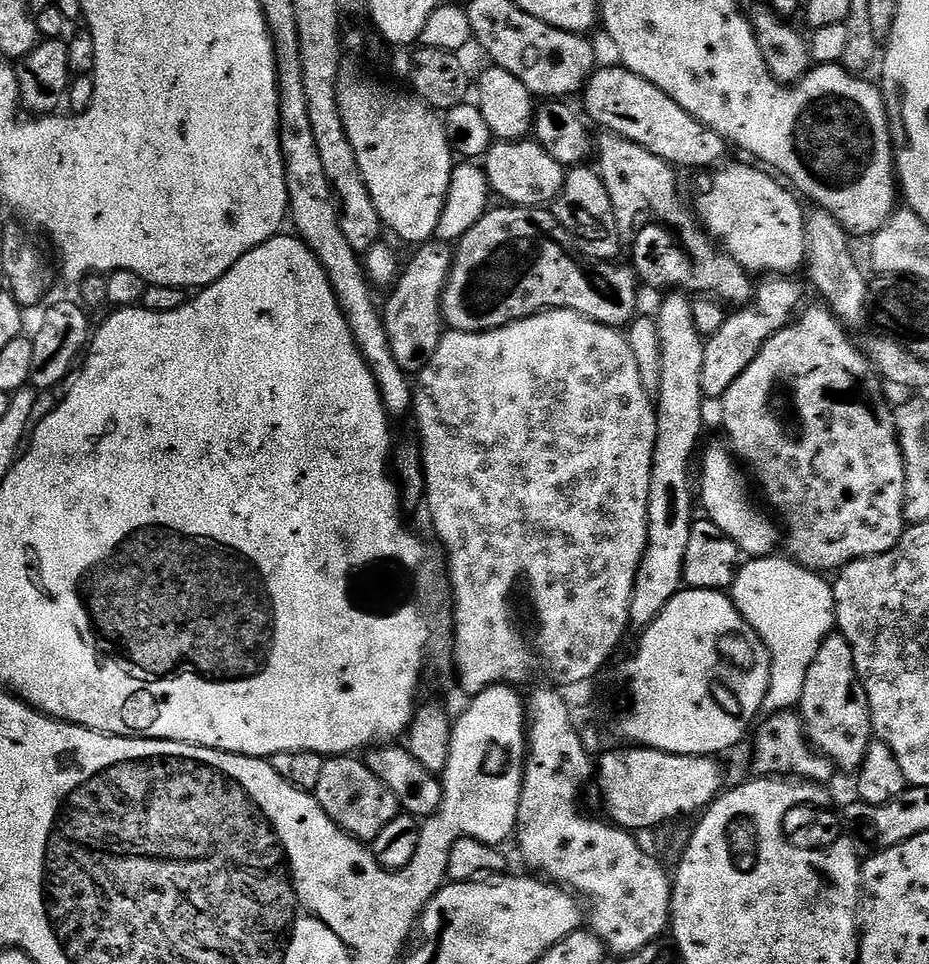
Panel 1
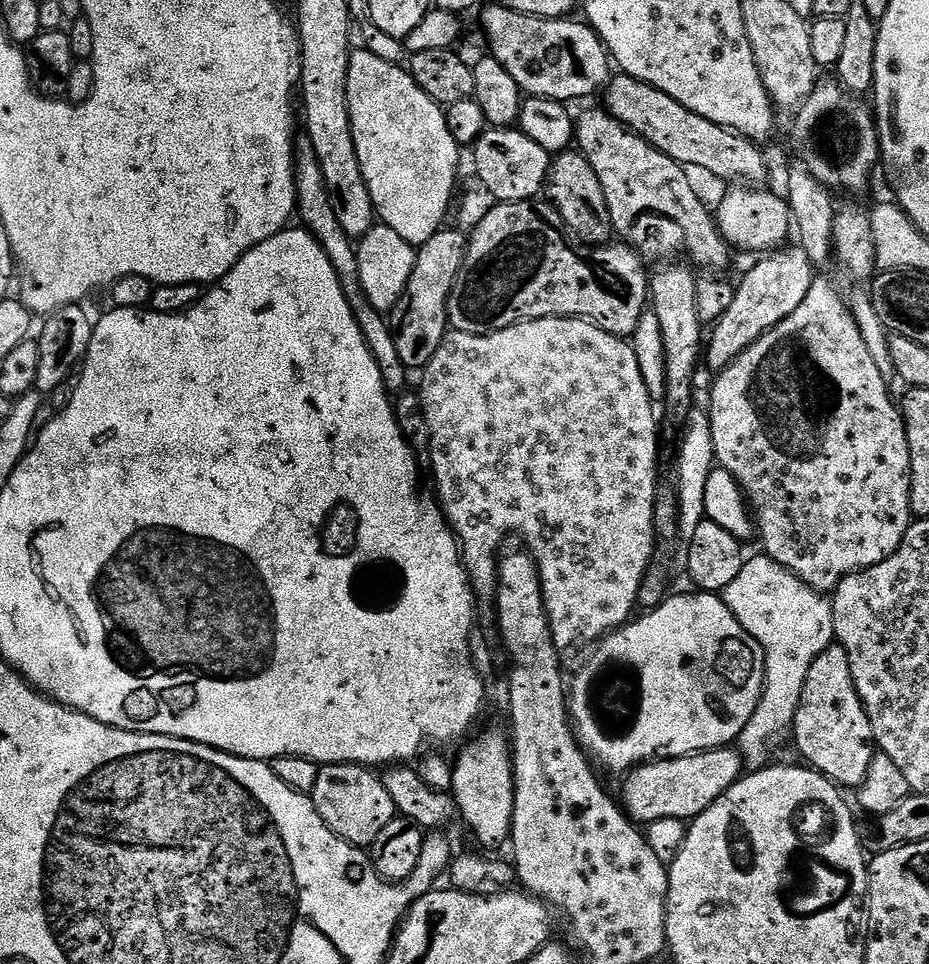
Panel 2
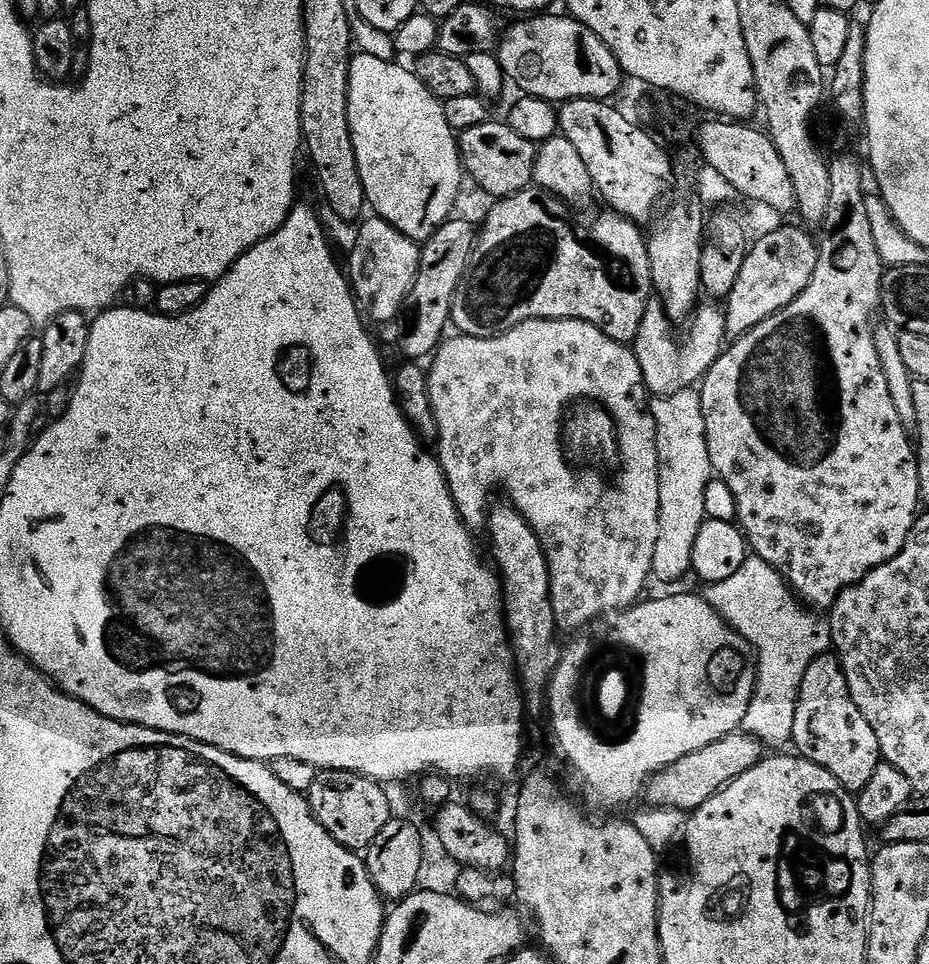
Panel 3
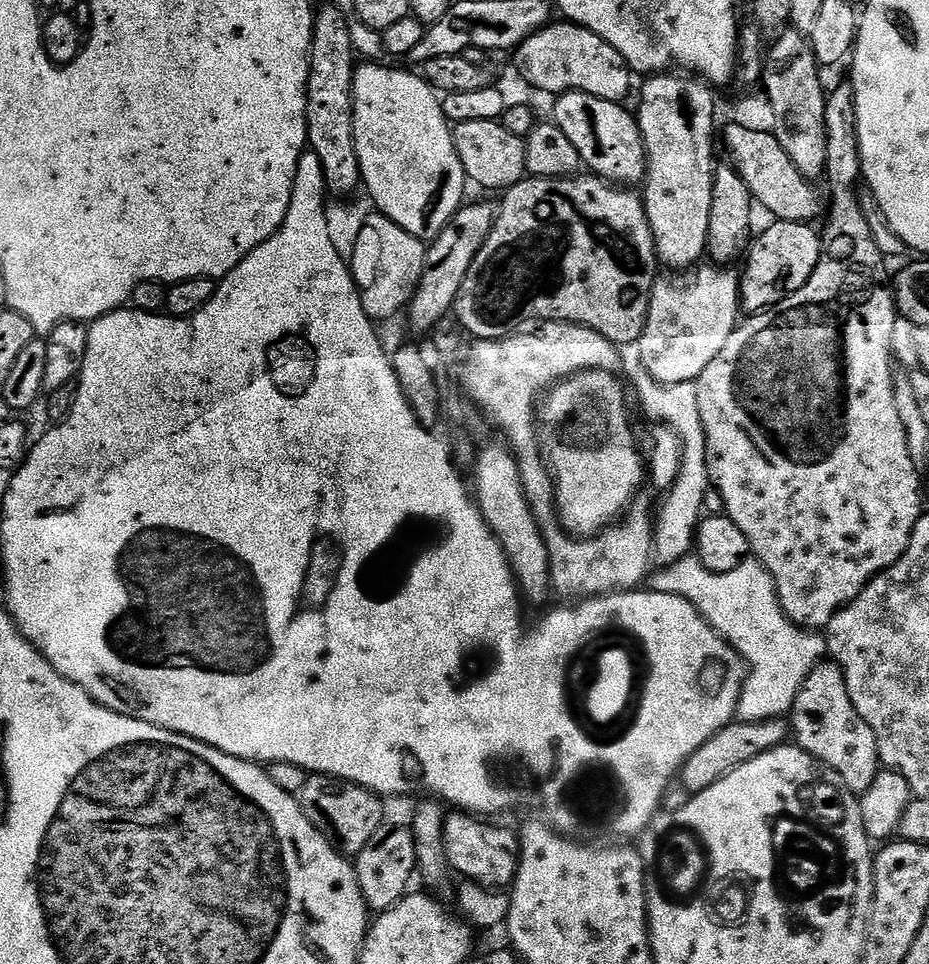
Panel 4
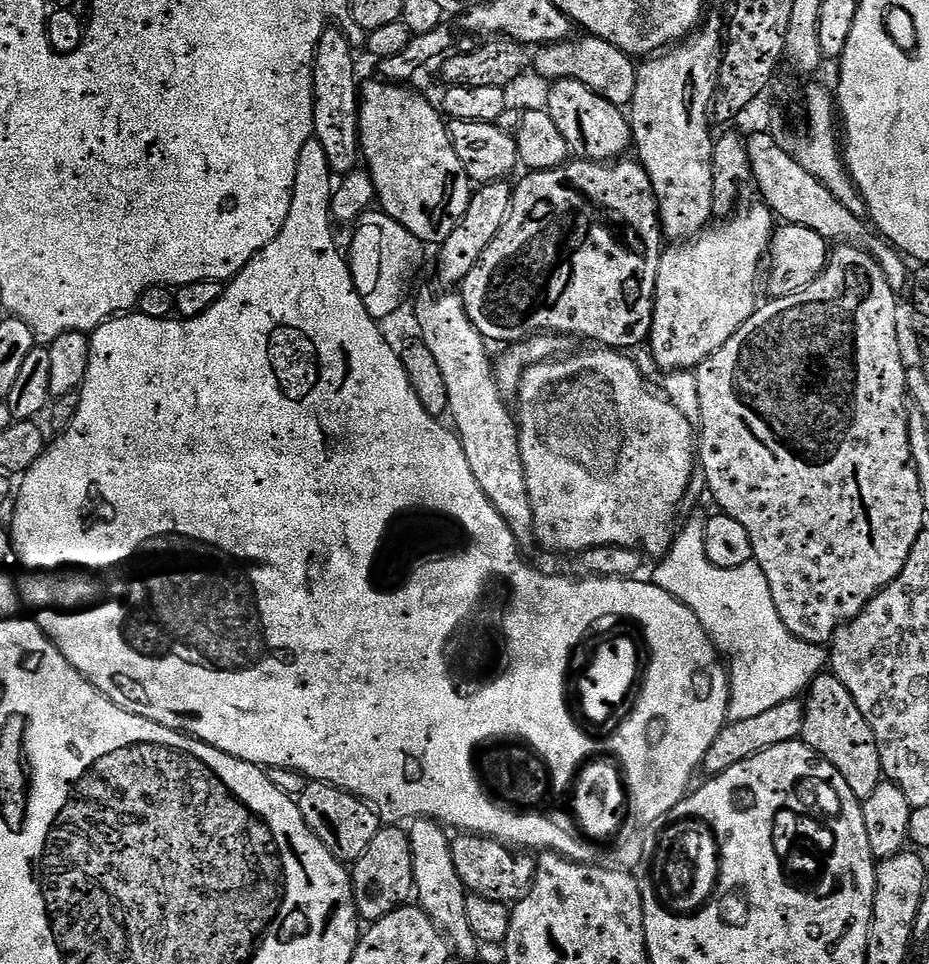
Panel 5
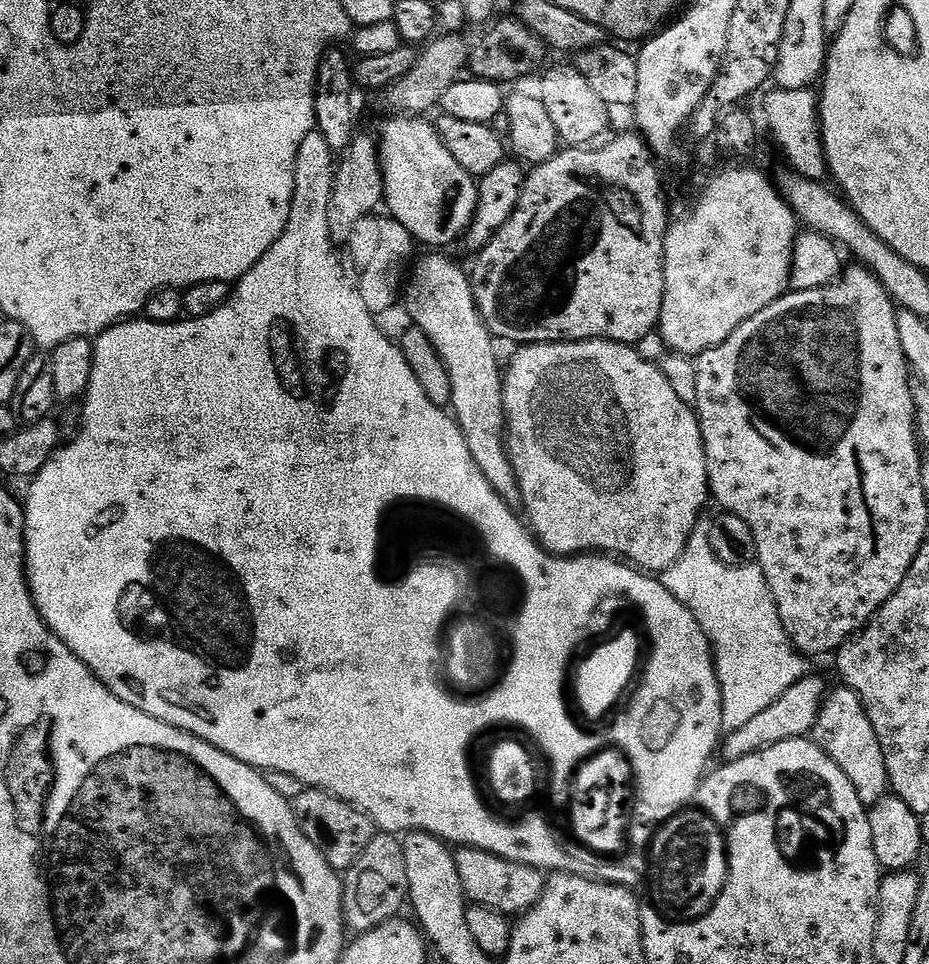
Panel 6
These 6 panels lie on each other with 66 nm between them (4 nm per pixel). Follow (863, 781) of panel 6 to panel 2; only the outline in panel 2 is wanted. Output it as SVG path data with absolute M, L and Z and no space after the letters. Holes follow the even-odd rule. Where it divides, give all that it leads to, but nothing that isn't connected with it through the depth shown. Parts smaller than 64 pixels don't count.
M833 642L810 666L810 674L806 674L806 686L802 686L802 698L798 702L796 716L792 720L791 735L796 735L796 748L805 765L811 766L823 776L833 780L844 790L855 790L866 778L866 770L870 770L870 762L874 755L874 741L870 718L858 698L854 686L854 678L850 674L850 658L846 658L846 650L841 644Z

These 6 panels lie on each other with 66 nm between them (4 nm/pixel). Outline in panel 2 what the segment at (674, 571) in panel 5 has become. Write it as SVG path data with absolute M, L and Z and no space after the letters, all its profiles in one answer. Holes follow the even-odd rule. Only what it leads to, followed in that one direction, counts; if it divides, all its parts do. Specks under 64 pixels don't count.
M763 554L757 556L757 560L745 559L738 578L734 578L722 593L723 602L734 618L742 622L764 651L764 689L738 741L738 751L748 770L769 767L772 743L791 729L802 698L802 686L806 686L806 674L810 674L814 658L836 638L831 599L823 592L814 591L778 562Z

